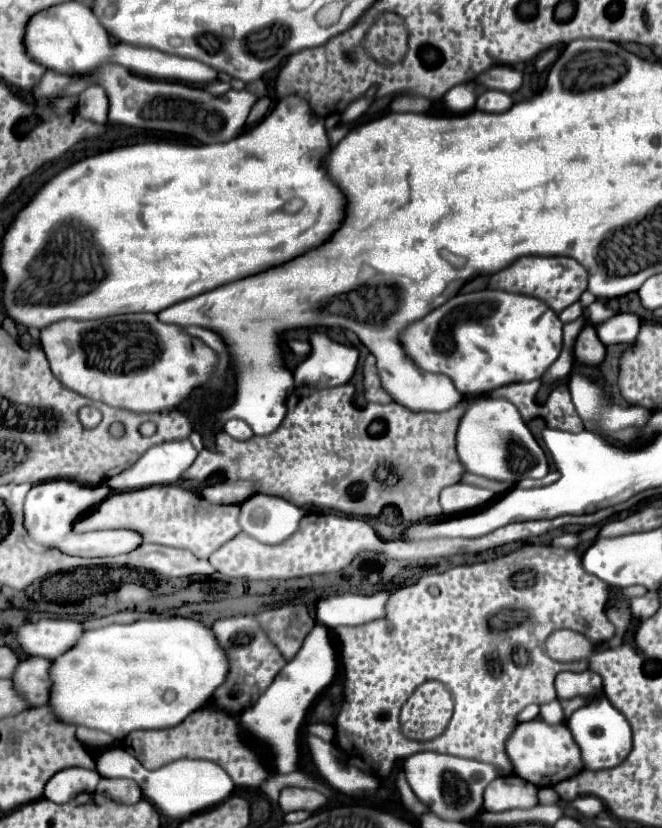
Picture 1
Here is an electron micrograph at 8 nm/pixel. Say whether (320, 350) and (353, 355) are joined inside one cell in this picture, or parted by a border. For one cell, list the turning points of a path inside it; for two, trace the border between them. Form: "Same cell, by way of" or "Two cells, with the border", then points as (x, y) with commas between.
Same cell, by way of (337, 363)

